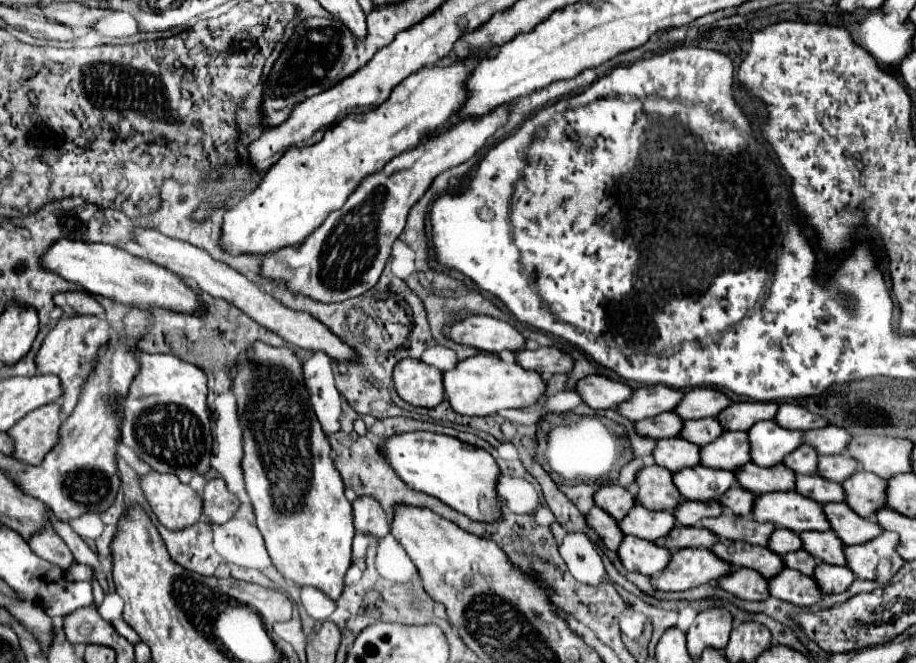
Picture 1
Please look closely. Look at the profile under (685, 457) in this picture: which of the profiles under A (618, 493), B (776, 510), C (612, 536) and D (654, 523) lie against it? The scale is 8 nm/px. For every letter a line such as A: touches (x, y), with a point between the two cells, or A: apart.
A: apart
B: apart
C: apart
D: apart

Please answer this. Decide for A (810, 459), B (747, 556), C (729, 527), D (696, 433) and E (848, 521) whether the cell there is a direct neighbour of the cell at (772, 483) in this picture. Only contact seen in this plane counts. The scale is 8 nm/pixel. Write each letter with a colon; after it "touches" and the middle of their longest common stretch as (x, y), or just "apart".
A: touches (789, 467)
B: apart
C: apart
D: apart
E: apart

